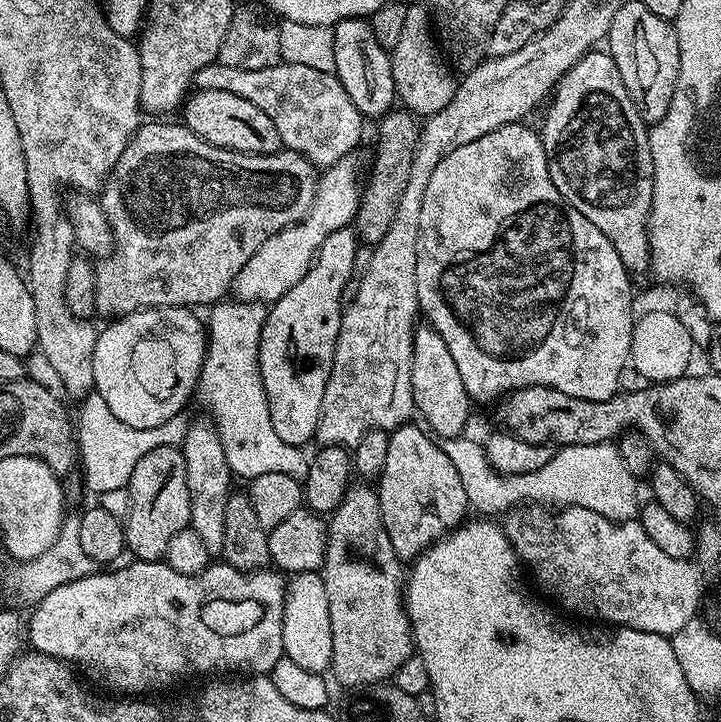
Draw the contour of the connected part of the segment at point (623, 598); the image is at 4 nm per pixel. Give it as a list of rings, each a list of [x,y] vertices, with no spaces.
[[[575,506],[561,507],[553,511],[556,512],[553,516],[535,516],[528,511],[532,510],[509,511],[502,520],[504,533],[508,535],[508,541],[523,567],[525,564],[532,571],[533,578],[561,604],[559,607],[565,613],[573,612],[576,616],[585,616],[588,619],[585,621],[588,622],[605,620],[600,622],[669,638],[682,630],[682,626],[697,619],[701,569],[692,560],[670,558],[662,554],[661,548],[650,542],[646,530],[642,530],[639,519],[617,522],[602,514],[594,514],[594,510]]]

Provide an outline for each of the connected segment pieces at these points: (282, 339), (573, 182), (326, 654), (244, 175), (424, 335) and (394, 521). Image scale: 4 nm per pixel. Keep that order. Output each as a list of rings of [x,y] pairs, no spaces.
[[[351,227],[338,229],[336,233],[330,234],[323,242],[320,252],[315,256],[305,276],[296,286],[288,289],[286,294],[282,294],[267,309],[264,317],[258,350],[262,386],[266,390],[270,422],[278,438],[282,438],[282,442],[287,444],[304,446],[307,440],[311,441],[315,437],[322,406],[322,394],[326,390],[326,382],[334,358],[342,305],[346,300],[344,287],[347,286],[348,279],[356,268],[356,244],[358,245],[358,237]]]
[[[593,50],[575,64],[561,78],[547,101],[548,113],[544,116],[542,139],[545,148],[554,149],[554,168],[564,175],[563,183],[573,188],[582,199],[576,204],[578,214],[590,218],[606,238],[618,250],[622,262],[629,273],[637,274],[652,263],[652,251],[648,245],[648,216],[652,212],[652,175],[654,162],[650,154],[648,128],[630,98],[626,86],[622,82],[622,74],[618,74],[618,66],[614,58],[606,50]]]
[[[298,572],[287,581],[282,614],[282,646],[285,657],[293,659],[305,670],[324,674],[331,669],[330,602],[326,602],[326,586],[320,572]]]
[[[176,122],[176,124],[141,123],[140,129],[130,138],[126,150],[122,150],[122,158],[118,158],[114,170],[108,175],[98,196],[99,206],[104,211],[104,217],[108,219],[114,247],[111,254],[103,257],[95,265],[97,313],[101,317],[108,316],[104,318],[119,318],[128,316],[132,312],[141,312],[143,308],[195,309],[196,304],[211,306],[223,301],[233,291],[233,284],[238,272],[242,270],[242,266],[245,266],[251,255],[270,238],[268,235],[268,180],[272,180],[272,184],[276,184],[276,168],[280,168],[280,164],[284,164],[284,168],[288,168],[288,192],[304,192],[304,204],[312,204],[312,199],[316,194],[318,169],[306,157],[300,156],[296,152],[281,150],[265,156],[251,156],[249,152],[231,152],[225,148],[214,146],[210,142],[198,138],[198,134],[194,134],[180,122]]]
[[[431,326],[417,327],[412,333],[412,354],[410,386],[413,387],[413,402],[419,418],[421,416],[425,420],[423,423],[437,437],[465,435],[467,428],[464,427],[468,424],[468,415],[472,408],[474,409],[474,404],[468,399],[466,386],[462,386],[462,374],[458,374],[458,365],[454,363],[454,357],[446,347],[446,342],[442,342],[442,334],[438,334],[438,330]]]
[[[409,422],[390,432],[386,466],[378,477],[380,517],[401,562],[415,561],[424,549],[465,523],[470,512],[466,490],[462,490],[462,482],[443,447],[423,427],[414,425]]]

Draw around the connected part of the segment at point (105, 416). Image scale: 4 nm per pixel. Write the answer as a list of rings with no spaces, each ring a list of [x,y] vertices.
[[[95,390],[79,401],[80,413],[74,416],[74,431],[78,447],[78,464],[84,467],[82,484],[93,494],[104,491],[127,488],[130,474],[134,474],[134,466],[138,466],[138,458],[142,454],[150,454],[158,446],[180,446],[184,442],[186,420],[183,415],[170,418],[170,422],[162,422],[162,426],[154,426],[150,430],[138,430],[134,426],[126,426],[126,422],[118,422],[114,414],[110,414],[110,406],[102,399],[102,394]]]

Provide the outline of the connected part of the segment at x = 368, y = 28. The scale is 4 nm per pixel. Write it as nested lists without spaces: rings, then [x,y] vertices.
[[[351,16],[338,22],[333,28],[335,75],[346,86],[350,102],[358,106],[360,115],[365,118],[381,118],[391,112],[397,103],[394,74],[391,73],[391,55],[389,49],[378,46],[374,30],[367,19]]]

